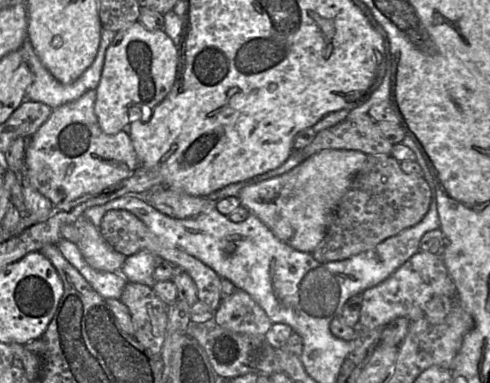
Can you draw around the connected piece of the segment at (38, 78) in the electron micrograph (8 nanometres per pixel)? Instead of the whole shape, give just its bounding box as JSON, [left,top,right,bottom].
[19,29,115,109]

